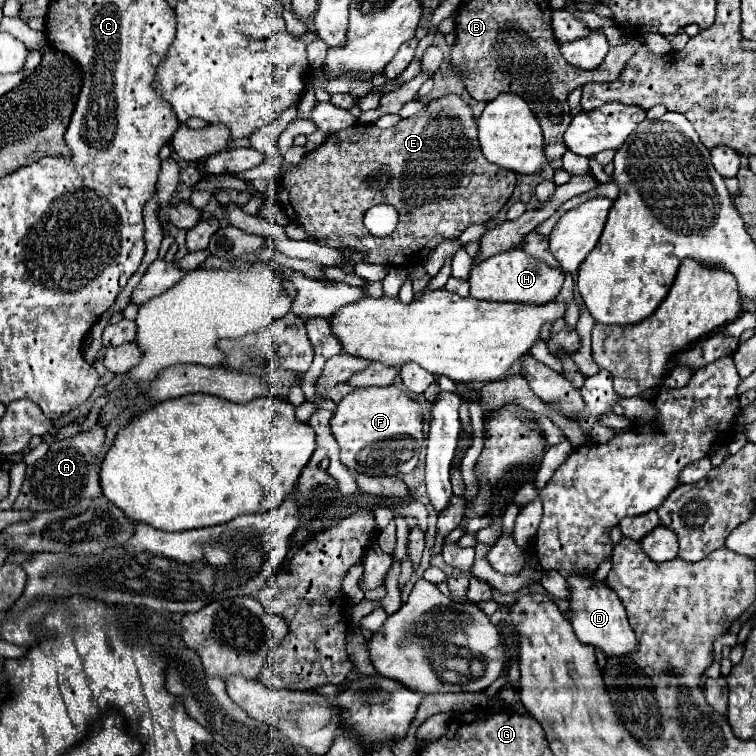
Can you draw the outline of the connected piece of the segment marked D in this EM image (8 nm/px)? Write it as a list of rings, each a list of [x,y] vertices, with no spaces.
[[[568,576],[570,584],[574,584],[574,596],[570,598],[570,608],[574,608],[574,620],[572,628],[578,636],[578,640],[582,644],[594,646],[600,652],[604,652],[604,656],[626,656],[630,652],[638,650],[638,640],[628,624],[626,618],[626,610],[622,606],[622,602],[618,600],[618,596],[614,596],[614,592],[610,588],[606,588],[602,582],[592,586],[592,578],[590,576]]]

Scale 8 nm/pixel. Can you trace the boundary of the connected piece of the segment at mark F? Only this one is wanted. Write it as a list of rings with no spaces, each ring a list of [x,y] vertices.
[[[396,386],[352,390],[338,402],[330,428],[340,446],[342,464],[368,476],[396,476],[414,470],[424,444],[422,406]]]

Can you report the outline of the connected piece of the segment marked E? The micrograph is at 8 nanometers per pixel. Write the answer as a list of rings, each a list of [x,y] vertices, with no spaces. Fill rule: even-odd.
[[[446,94],[426,104],[418,114],[400,120],[398,126],[350,126],[330,134],[324,144],[308,152],[298,166],[294,166],[282,176],[278,200],[288,218],[304,228],[308,240],[332,248],[336,246],[362,254],[366,252],[366,260],[370,260],[372,264],[414,268],[440,242],[454,240],[468,226],[486,224],[490,218],[494,218],[508,202],[514,186],[516,174],[512,170],[502,170],[500,166],[484,158],[478,144],[476,120],[470,106],[460,96]],[[374,204],[390,204],[396,208],[400,220],[392,234],[372,236],[366,230],[364,214]]]

